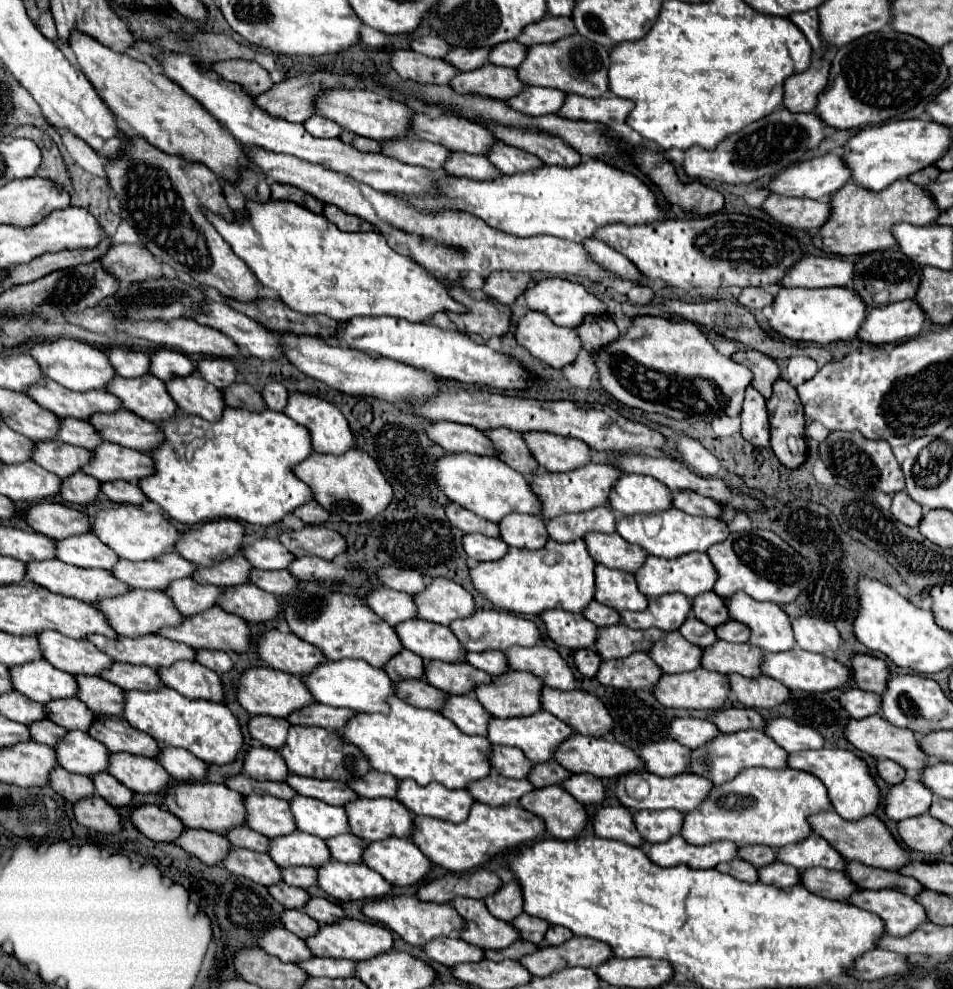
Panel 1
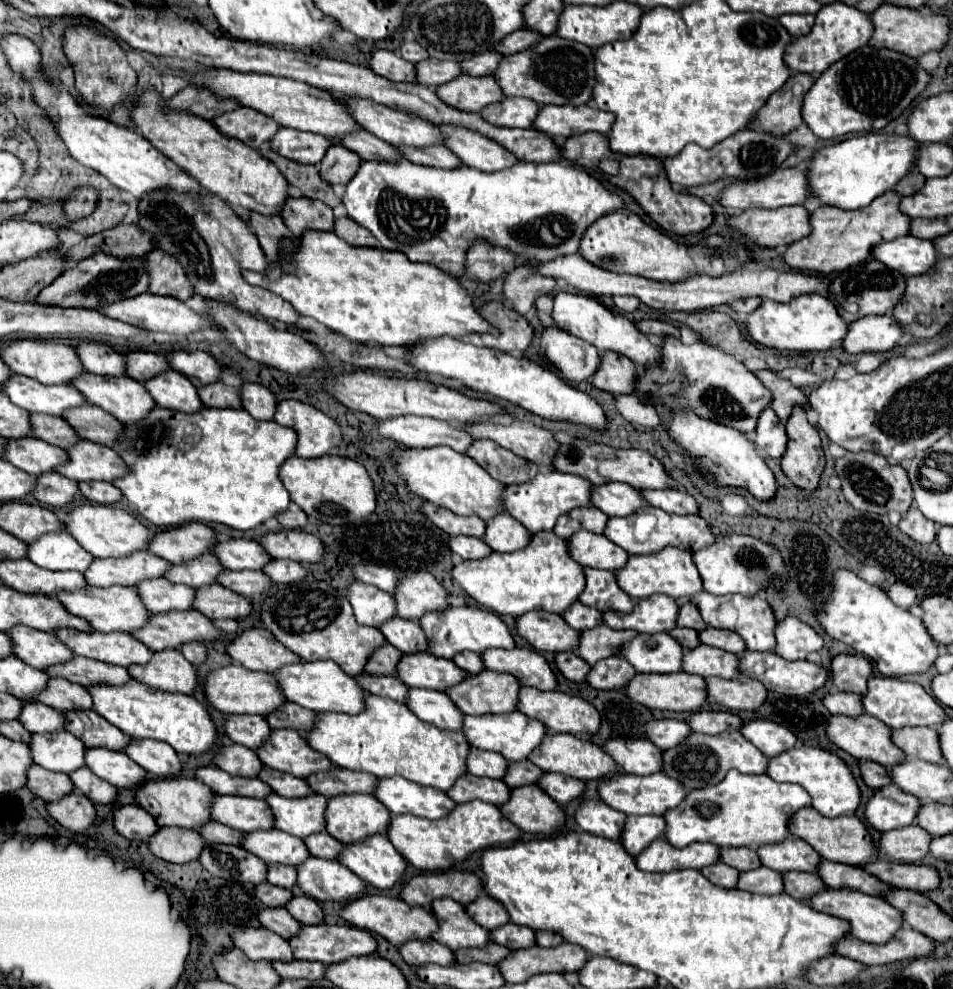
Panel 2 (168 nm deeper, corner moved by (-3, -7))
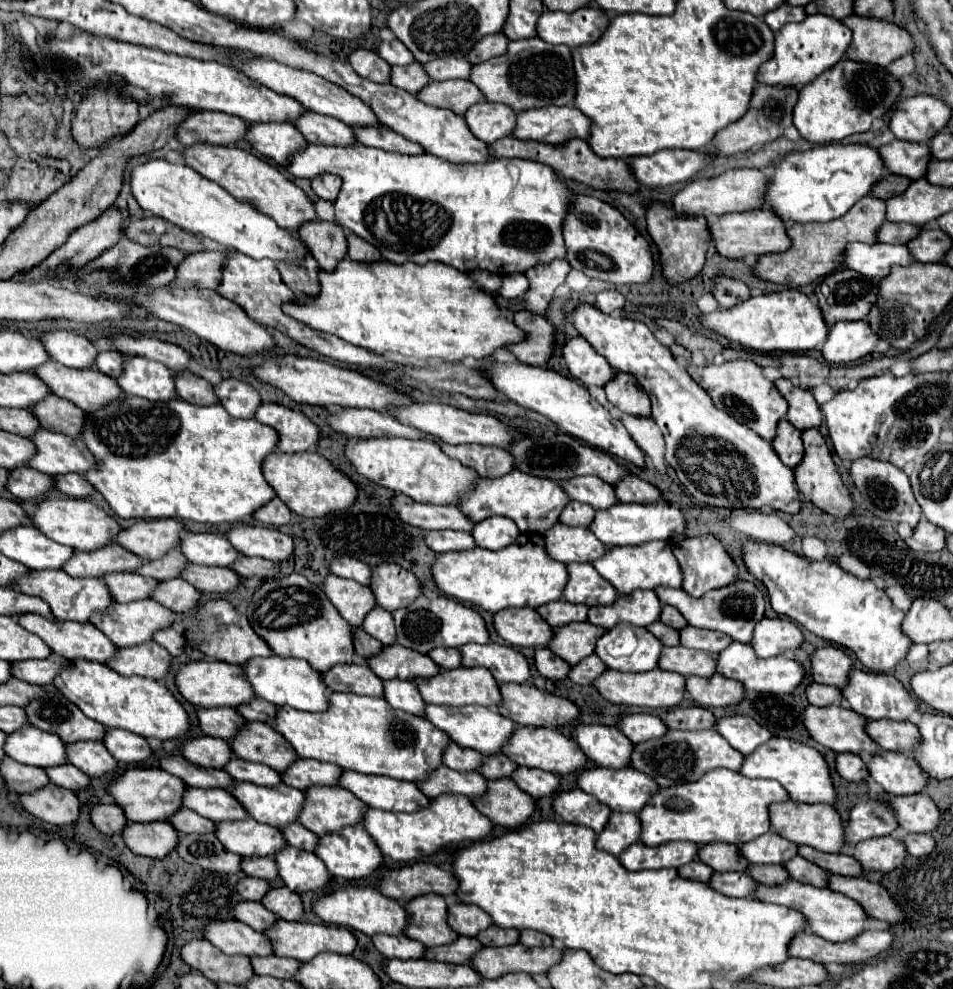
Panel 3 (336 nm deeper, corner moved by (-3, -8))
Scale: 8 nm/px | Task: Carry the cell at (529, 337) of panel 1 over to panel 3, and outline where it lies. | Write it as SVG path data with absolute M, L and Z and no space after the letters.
M584 337L568 339L562 349L568 371L574 379L588 385L604 387L616 377L616 371L606 363L606 359L594 351L594 347Z

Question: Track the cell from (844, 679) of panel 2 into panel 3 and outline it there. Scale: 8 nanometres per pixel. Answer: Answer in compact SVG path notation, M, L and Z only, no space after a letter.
M820 647L810 659L810 669L816 683L834 685L840 689L846 685L846 675L852 669L852 661L842 649Z

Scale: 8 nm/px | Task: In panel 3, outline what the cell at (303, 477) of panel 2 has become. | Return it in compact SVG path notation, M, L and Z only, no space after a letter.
M270 453L262 463L262 473L268 481L268 485L276 491L276 497L280 497L292 513L298 513L302 517L318 517L328 515L330 511L340 511L342 507L350 507L354 503L356 487L346 479L340 471L336 471L328 459L324 459L318 453Z

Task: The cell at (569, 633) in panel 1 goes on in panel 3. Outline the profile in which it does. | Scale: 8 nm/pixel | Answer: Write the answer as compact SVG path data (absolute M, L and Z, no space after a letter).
M508 607L494 613L492 625L496 633L514 647L548 645L552 639L552 627L530 607Z

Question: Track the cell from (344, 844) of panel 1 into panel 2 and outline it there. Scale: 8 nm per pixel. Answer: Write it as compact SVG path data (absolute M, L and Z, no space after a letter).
M328 832L326 834L314 834L314 838L306 838L304 842L306 842L312 856L324 858L324 860L338 860L340 852L344 850L344 844L338 842L336 838L332 838Z

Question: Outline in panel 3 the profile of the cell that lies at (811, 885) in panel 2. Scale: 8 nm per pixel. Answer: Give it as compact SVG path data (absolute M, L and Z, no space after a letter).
M750 865L746 873L760 885L774 885L784 883L788 879L786 869L782 865Z

